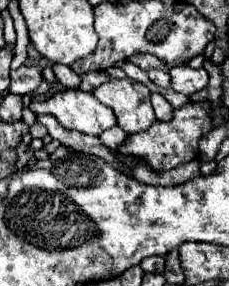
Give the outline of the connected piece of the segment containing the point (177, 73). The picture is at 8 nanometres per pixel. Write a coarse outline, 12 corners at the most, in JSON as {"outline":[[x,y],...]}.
{"outline":[[173,66],[171,88],[195,94],[209,82],[205,68]]}

